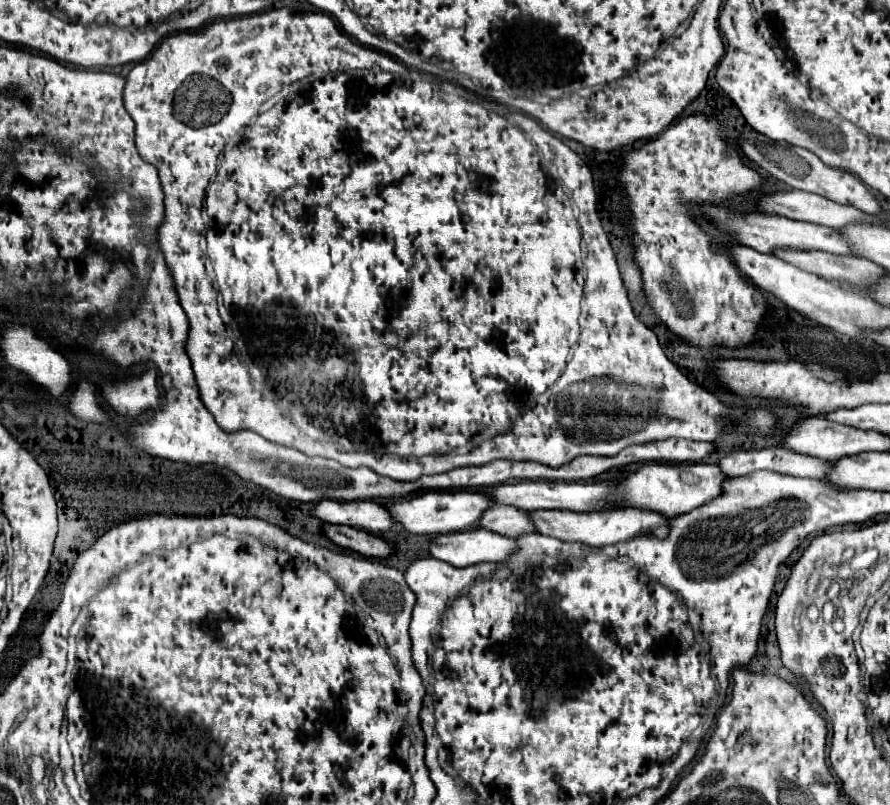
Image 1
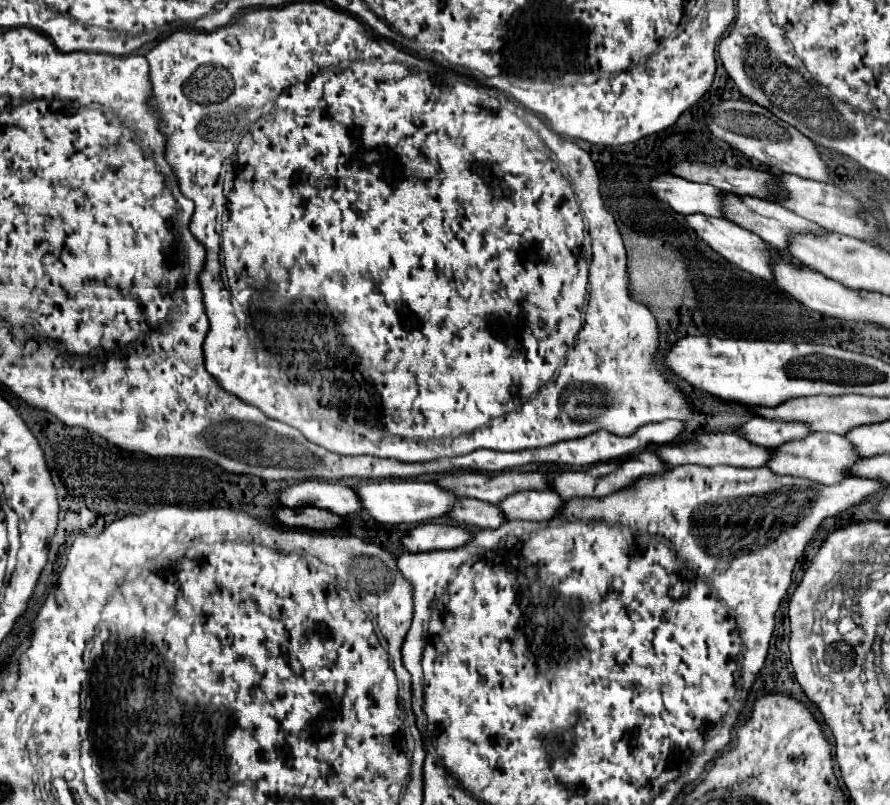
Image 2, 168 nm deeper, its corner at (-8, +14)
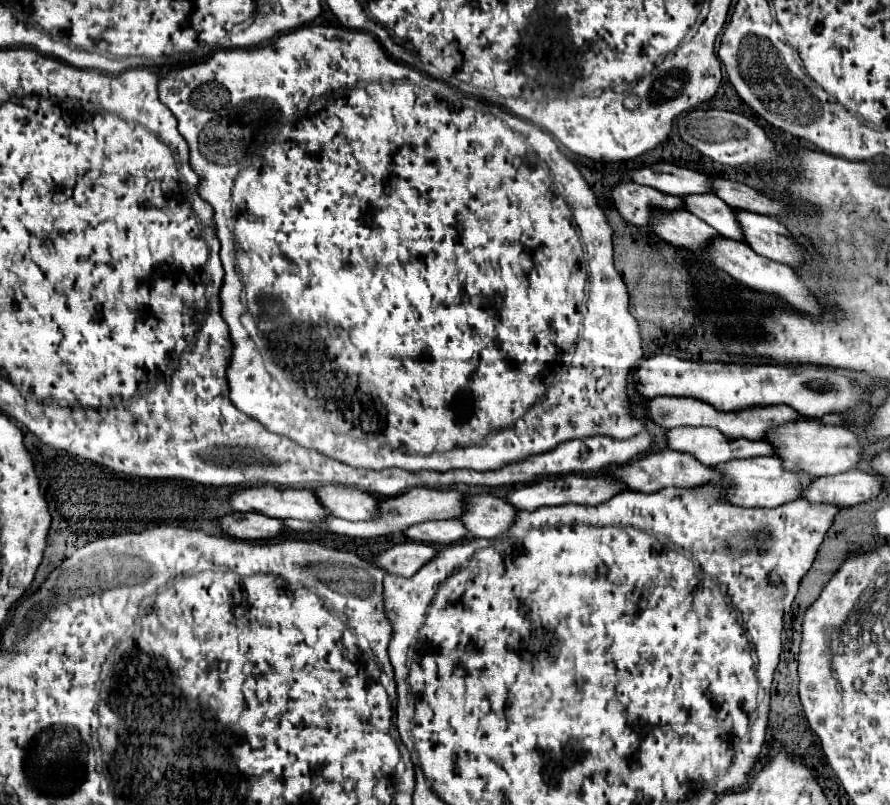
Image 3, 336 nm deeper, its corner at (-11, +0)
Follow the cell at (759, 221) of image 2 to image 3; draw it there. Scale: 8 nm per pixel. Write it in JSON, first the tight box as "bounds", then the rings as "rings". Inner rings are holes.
{"bounds":[685,194,743,242],"rings":[[[715,194],[685,196],[685,206],[691,214],[713,226],[721,236],[743,242],[743,228],[735,218],[735,210]]]}

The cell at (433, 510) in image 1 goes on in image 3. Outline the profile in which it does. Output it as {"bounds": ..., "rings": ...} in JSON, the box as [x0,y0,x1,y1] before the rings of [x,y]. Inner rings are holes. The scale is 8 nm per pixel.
{"bounds":[315,484,379,522],"rings":[[[327,484],[321,488],[315,488],[315,494],[329,508],[333,516],[343,520],[359,522],[359,520],[373,518],[379,512],[377,508],[379,500],[375,500],[375,496],[361,492],[357,488]]]}

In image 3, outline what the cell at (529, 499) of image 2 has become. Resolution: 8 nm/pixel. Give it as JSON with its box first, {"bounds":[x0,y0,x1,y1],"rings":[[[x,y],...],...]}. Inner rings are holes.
{"bounds":[461,494,519,538],"rings":[[[477,494],[471,496],[471,500],[467,496],[467,514],[463,514],[461,520],[471,536],[497,538],[499,534],[505,534],[509,530],[509,526],[517,518],[517,512],[519,510],[503,498]]]}

